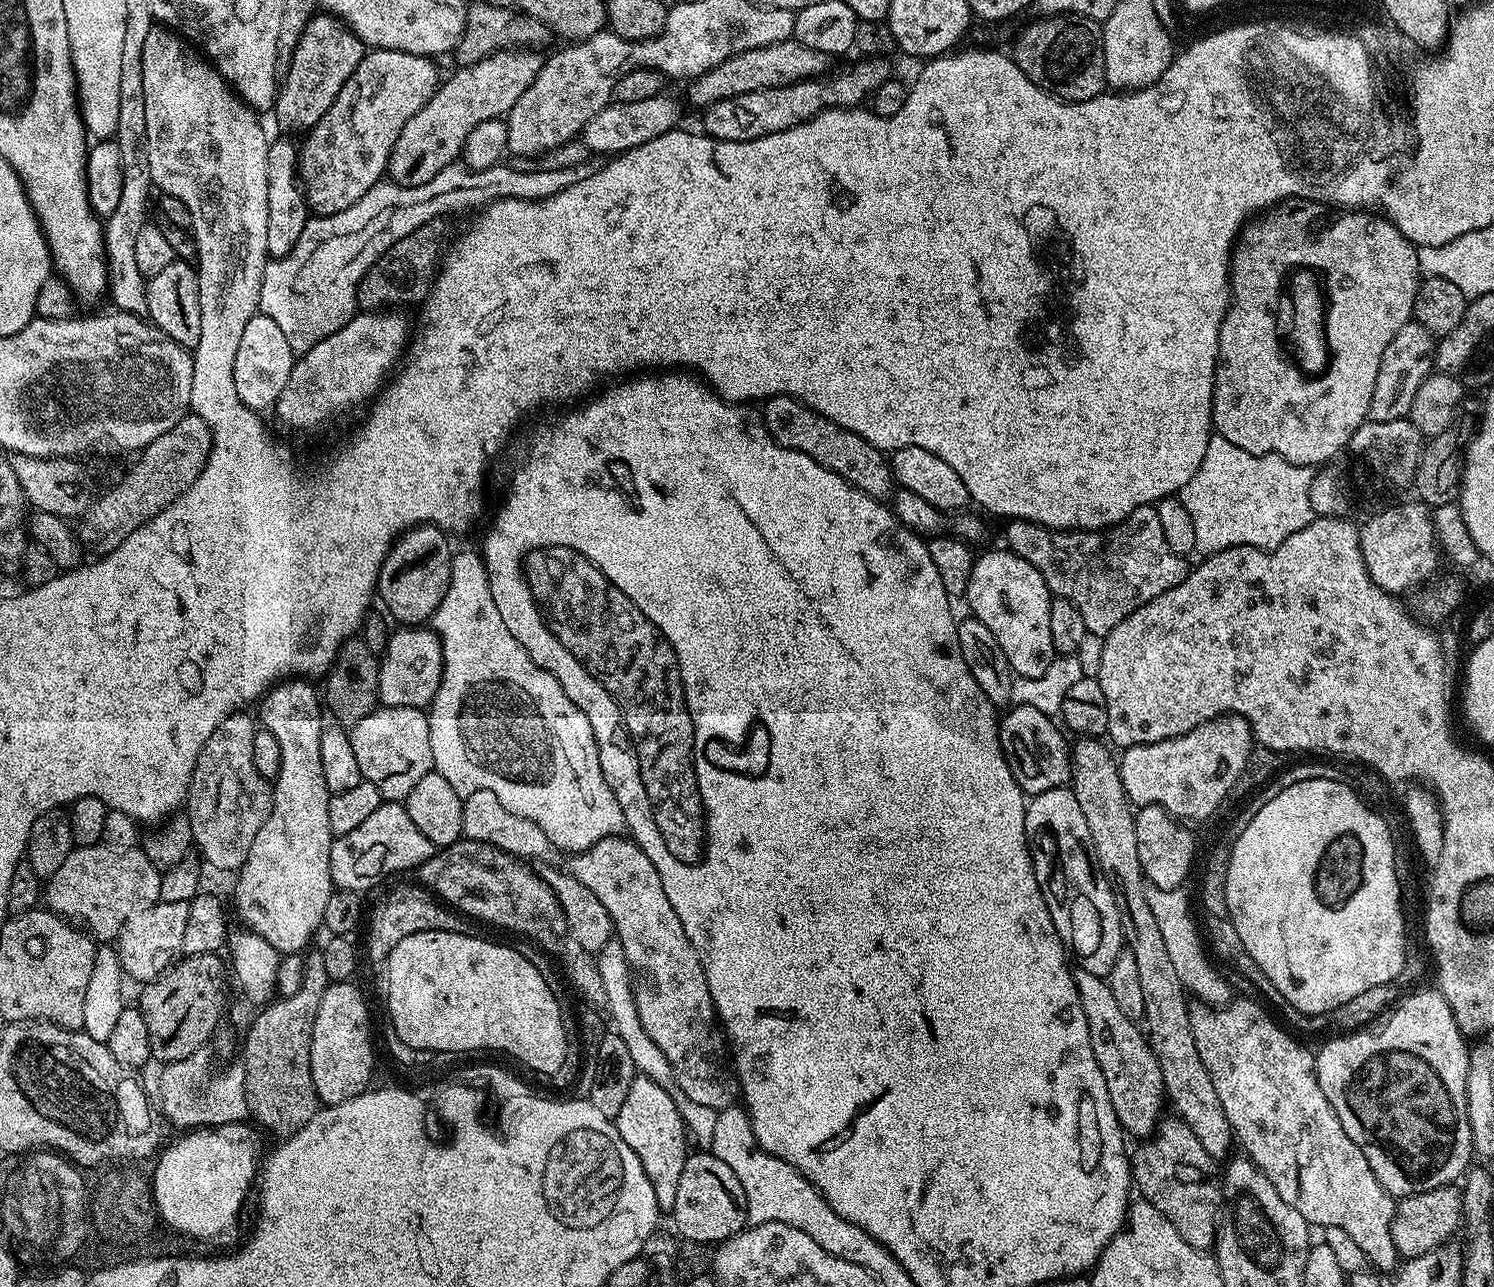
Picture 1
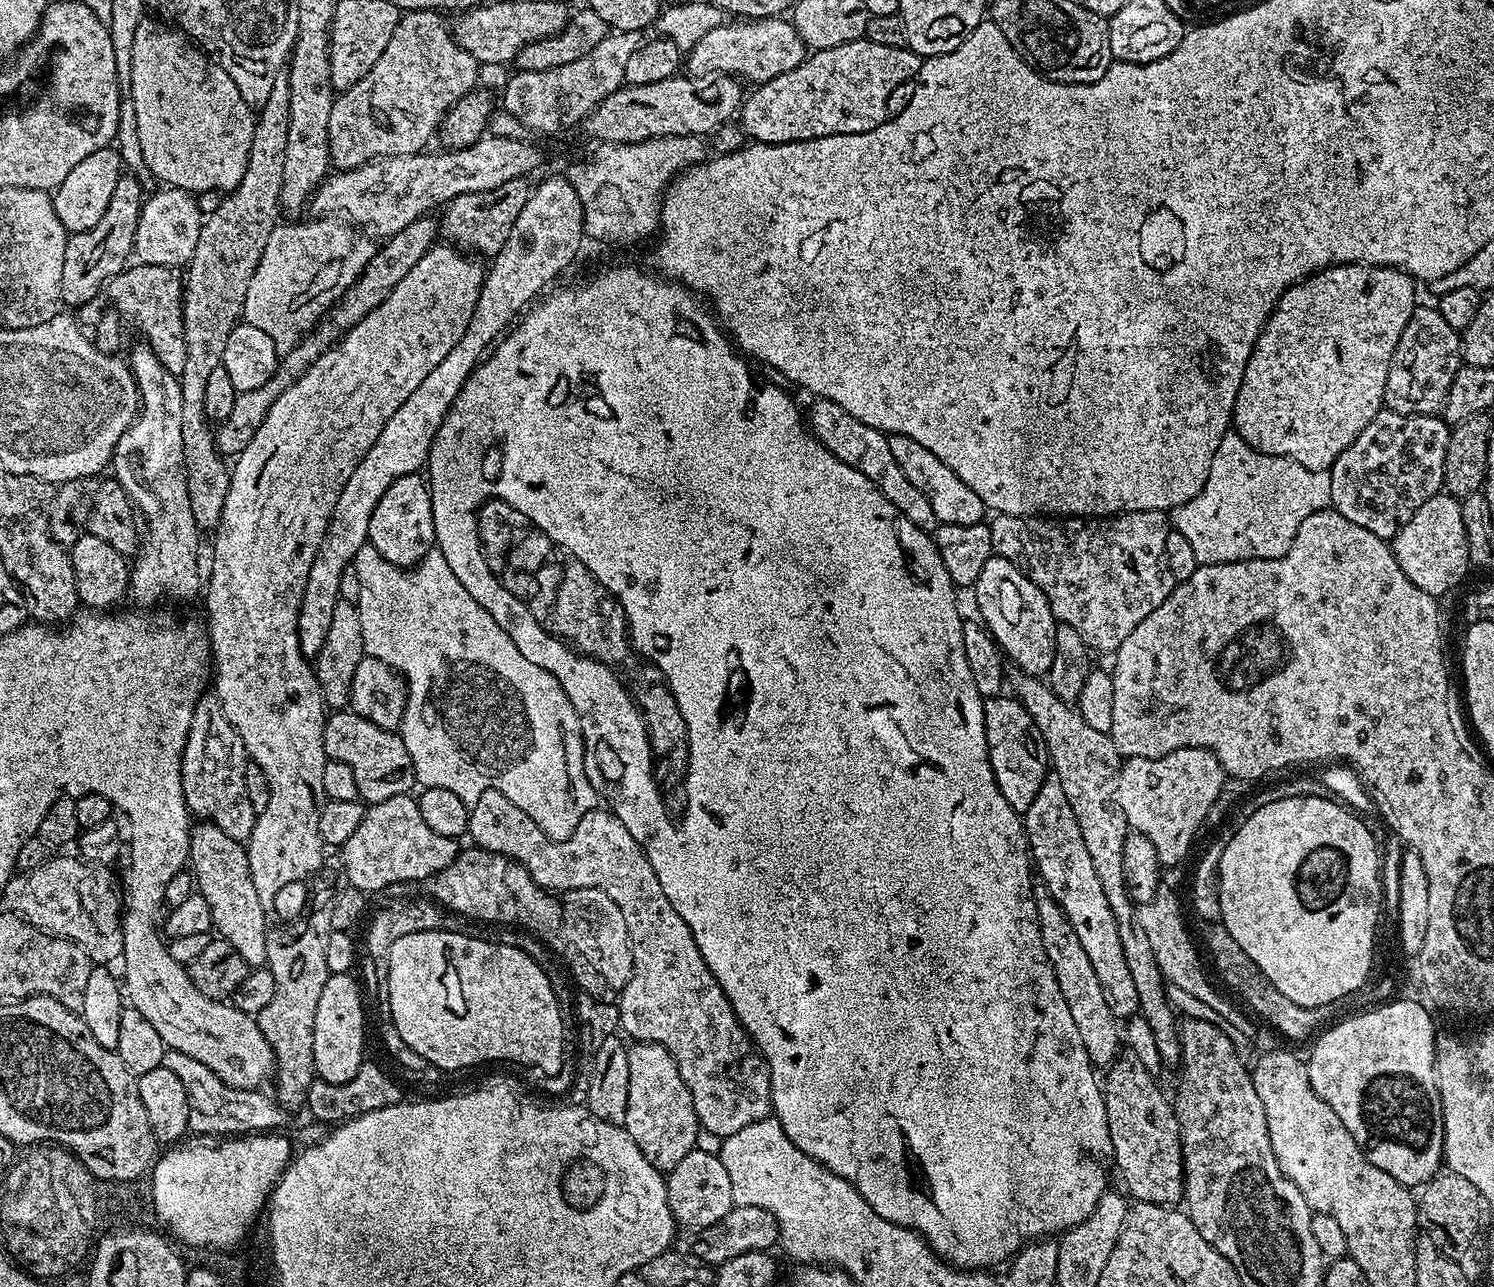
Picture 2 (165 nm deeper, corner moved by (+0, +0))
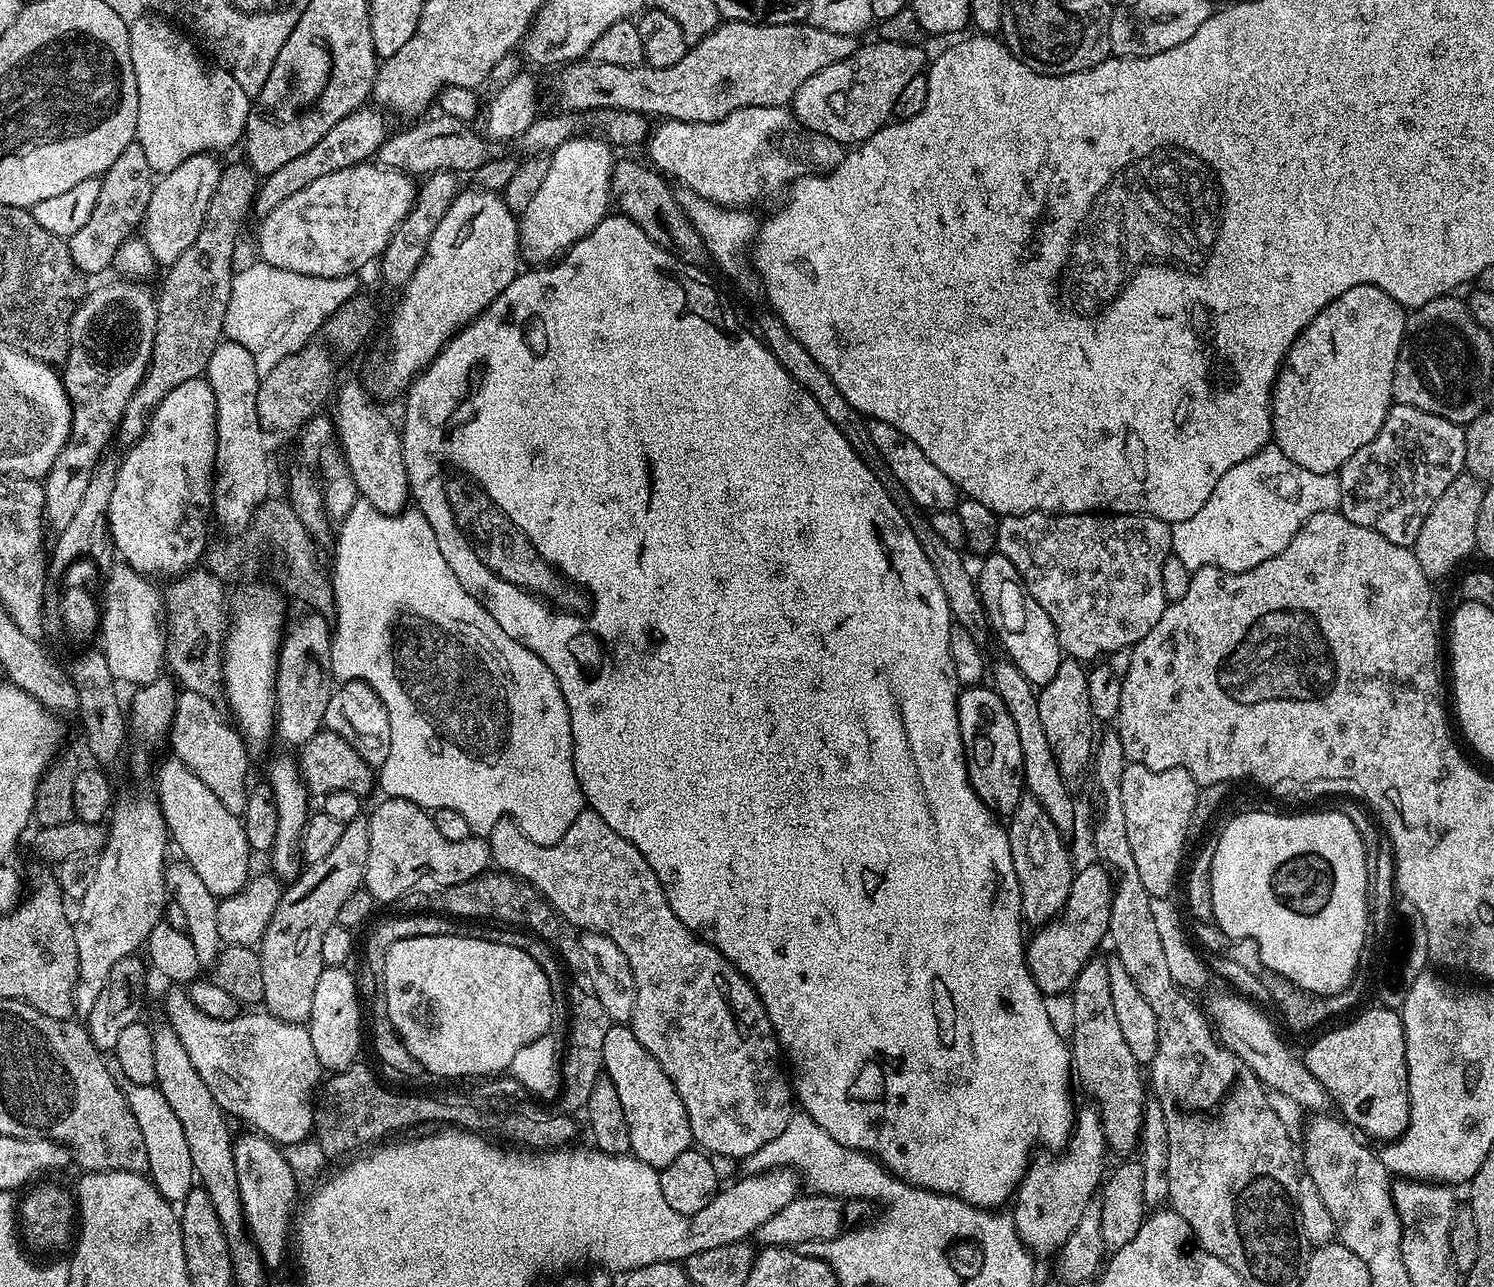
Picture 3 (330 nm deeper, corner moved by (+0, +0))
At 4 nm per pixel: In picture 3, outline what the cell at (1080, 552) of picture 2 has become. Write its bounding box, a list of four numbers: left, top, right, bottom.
[996,512,1172,662]

